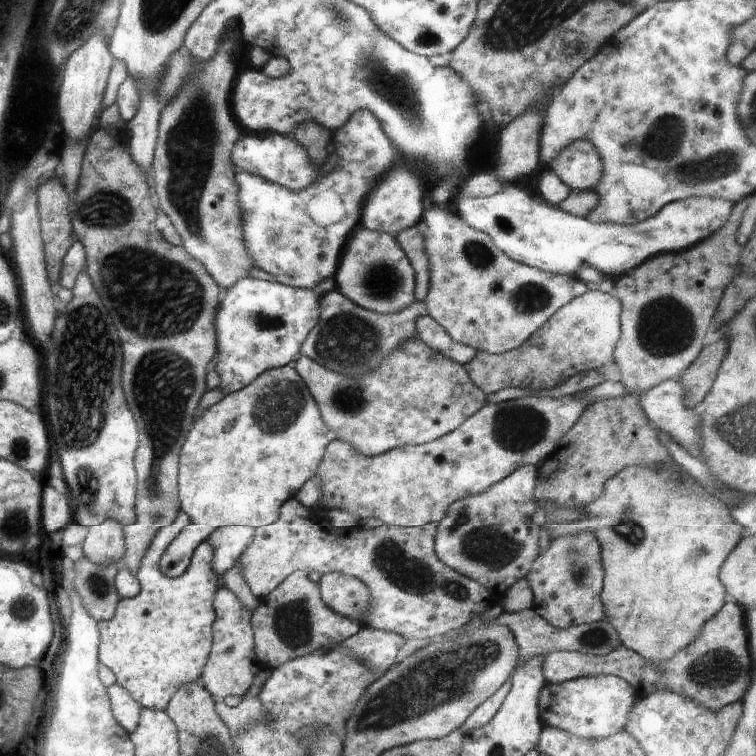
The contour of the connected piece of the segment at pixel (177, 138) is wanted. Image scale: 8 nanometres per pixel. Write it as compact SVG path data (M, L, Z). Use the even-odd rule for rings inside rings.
M232 32L230 38L226 38L220 46L214 58L210 60L194 60L200 64L200 74L190 74L188 84L180 88L182 92L161 108L159 124L157 128L157 142L154 148L154 158L148 168L147 185L154 188L160 208L158 212L166 214L171 224L178 231L182 239L182 245L186 252L204 264L206 272L225 291L232 288L236 282L249 276L252 268L258 268L252 258L252 254L246 248L244 242L244 216L238 200L238 184L236 173L238 170L232 162L232 146L240 138L240 130L232 120L228 96L230 86L236 76L236 66L232 62L232 54L236 52L238 44L238 32Z

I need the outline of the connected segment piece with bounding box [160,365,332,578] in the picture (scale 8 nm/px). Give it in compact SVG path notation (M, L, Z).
M288 365L271 368L263 372L260 376L252 380L248 386L236 392L230 392L222 398L222 400L219 400L216 404L212 404L206 412L202 412L198 418L193 420L191 429L187 434L186 440L181 448L181 453L179 454L180 462L177 476L178 494L181 512L184 512L184 514L188 516L190 524L184 526L184 530L180 532L180 536L166 548L164 556L160 556L160 572L164 572L164 576L168 576L168 578L180 576L182 572L188 568L191 556L202 540L206 540L210 534L222 532L228 525L242 525L257 529L258 527L276 522L276 520L280 518L279 514L282 504L284 504L286 500L295 497L296 493L303 487L303 484L316 474L318 466L320 466L320 462L322 462L322 458L324 458L324 452L326 452L326 448L328 448L328 444L330 444L331 440L329 430L326 428L324 420L322 420L318 404L316 404L316 401L312 398L309 388L296 370Z

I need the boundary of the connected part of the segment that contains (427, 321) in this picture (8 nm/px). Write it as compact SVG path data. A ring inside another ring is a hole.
M430 315L420 316L416 320L416 332L418 337L434 350L454 360L458 364L466 364L476 356L477 350L456 342Z

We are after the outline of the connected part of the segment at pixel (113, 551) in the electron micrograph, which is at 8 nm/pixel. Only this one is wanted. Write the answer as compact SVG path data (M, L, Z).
M104 520L98 526L88 527L88 536L83 542L83 554L94 564L117 564L121 567L126 552L124 530L114 520Z

